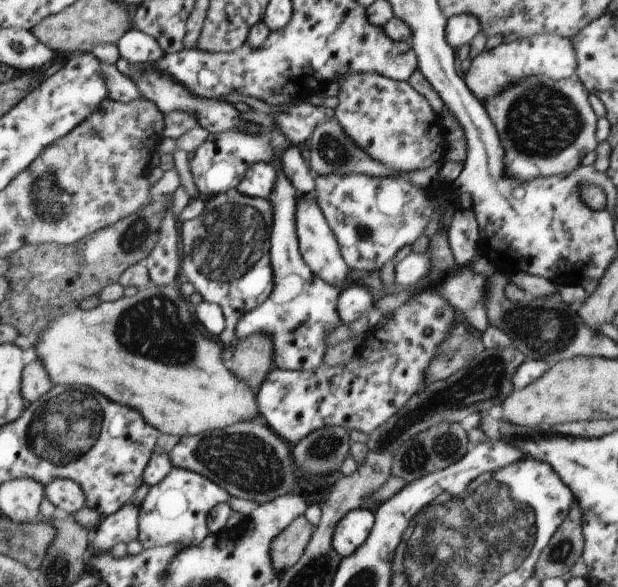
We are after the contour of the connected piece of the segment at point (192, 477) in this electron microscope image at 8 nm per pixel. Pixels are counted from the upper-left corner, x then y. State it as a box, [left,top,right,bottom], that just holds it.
[138,468,231,549]

